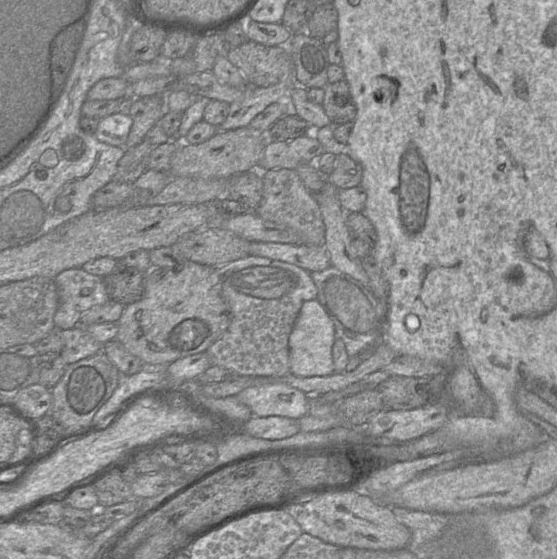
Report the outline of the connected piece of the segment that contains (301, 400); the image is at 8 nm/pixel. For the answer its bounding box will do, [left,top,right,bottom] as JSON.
[237,384,309,420]

